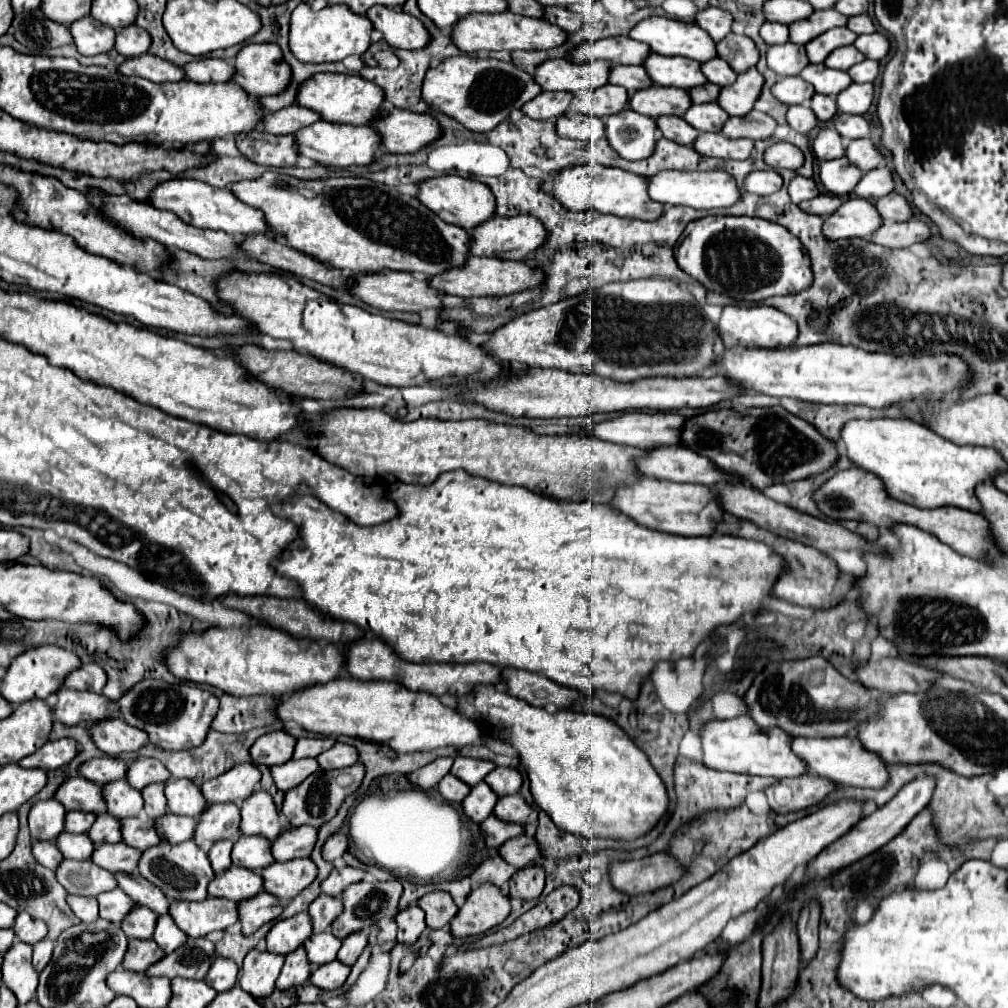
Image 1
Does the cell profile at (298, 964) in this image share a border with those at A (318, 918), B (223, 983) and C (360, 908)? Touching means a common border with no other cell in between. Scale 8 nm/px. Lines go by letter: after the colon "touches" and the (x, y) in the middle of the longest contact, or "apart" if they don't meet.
A: apart
B: apart
C: apart

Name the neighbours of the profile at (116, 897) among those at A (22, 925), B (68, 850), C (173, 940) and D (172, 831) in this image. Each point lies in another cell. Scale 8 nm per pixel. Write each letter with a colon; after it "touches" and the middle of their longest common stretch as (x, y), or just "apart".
A: apart
B: apart
C: apart
D: apart

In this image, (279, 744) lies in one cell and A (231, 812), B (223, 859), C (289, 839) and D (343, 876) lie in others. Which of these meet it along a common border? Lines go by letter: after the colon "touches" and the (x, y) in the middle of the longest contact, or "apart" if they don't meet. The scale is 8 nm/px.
A: apart
B: apart
C: apart
D: apart

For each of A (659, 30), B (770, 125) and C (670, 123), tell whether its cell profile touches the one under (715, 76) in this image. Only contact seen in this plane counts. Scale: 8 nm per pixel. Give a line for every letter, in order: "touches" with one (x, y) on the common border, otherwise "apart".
A: touches (708, 59)
B: apart
C: apart

